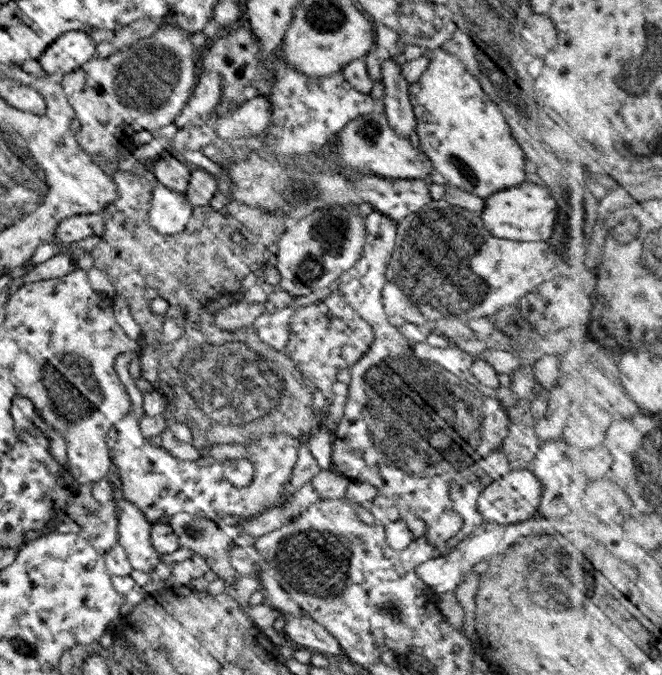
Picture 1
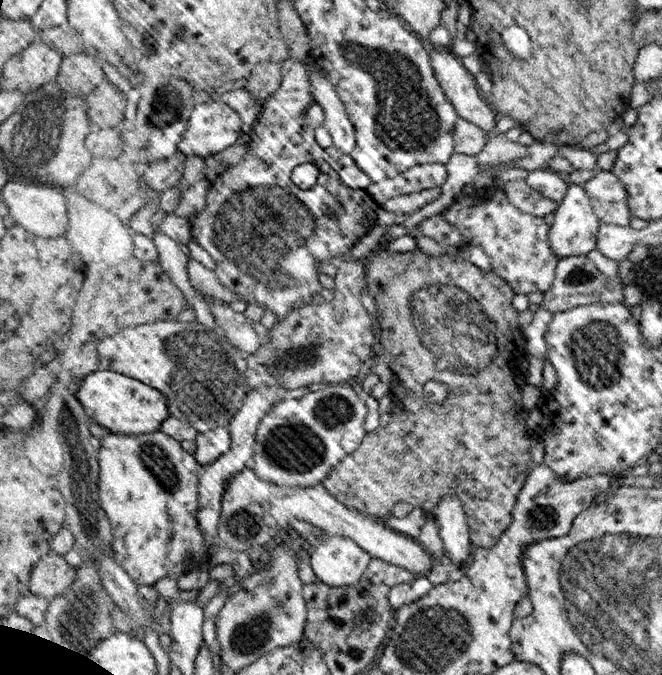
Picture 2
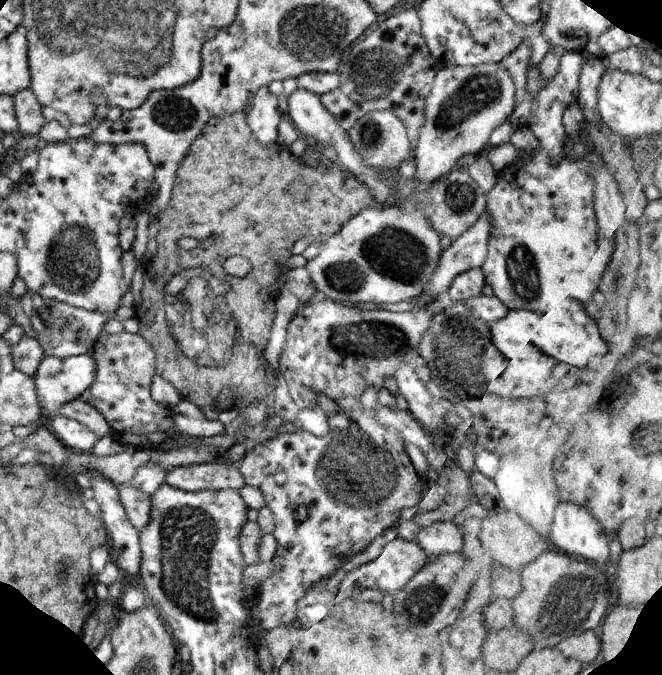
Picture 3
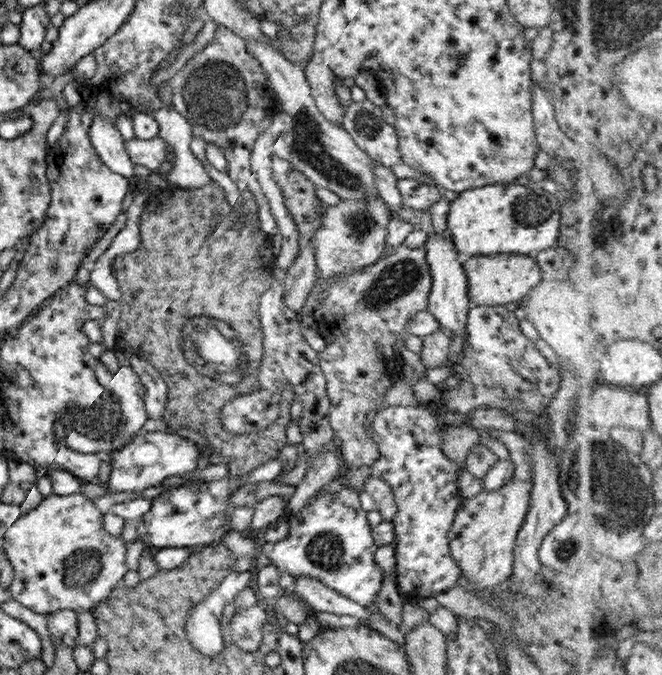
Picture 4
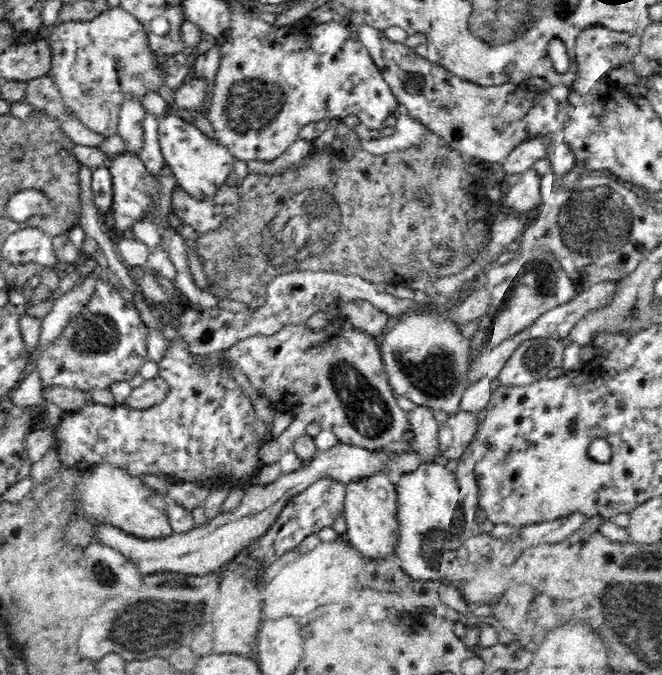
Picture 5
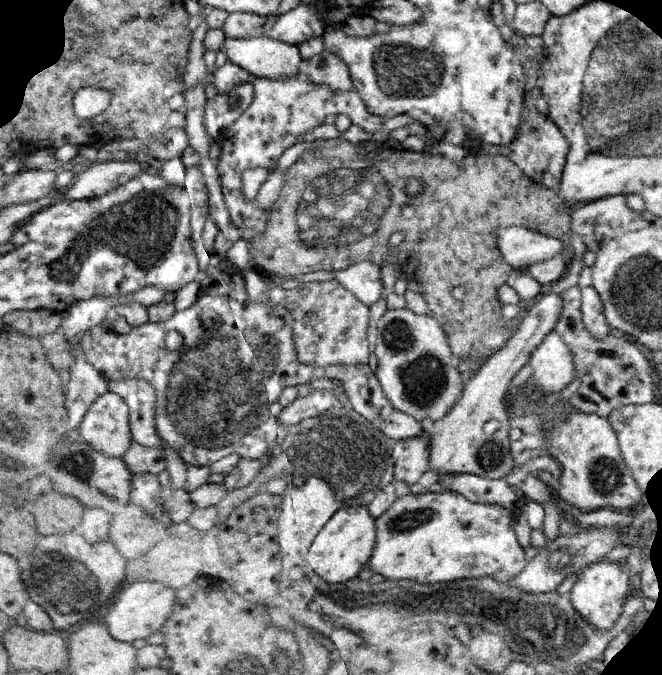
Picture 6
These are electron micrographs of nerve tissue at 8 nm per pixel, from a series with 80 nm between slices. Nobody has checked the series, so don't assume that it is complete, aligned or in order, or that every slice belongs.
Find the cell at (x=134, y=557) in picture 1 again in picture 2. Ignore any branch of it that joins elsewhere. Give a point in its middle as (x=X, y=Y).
(x=573, y=228)

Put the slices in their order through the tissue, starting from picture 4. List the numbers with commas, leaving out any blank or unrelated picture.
4, 5, 3, 2, 6, 1

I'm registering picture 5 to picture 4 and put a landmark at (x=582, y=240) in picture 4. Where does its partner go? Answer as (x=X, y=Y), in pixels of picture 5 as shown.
(x=404, y=598)

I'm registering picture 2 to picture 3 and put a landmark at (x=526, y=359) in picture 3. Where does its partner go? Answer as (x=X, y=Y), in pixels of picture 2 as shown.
(x=142, y=361)

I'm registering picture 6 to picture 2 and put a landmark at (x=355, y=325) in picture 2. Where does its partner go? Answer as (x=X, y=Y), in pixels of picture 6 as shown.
(x=320, y=297)

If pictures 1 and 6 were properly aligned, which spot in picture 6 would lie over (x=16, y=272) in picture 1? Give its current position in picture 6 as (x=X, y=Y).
(x=539, y=82)

